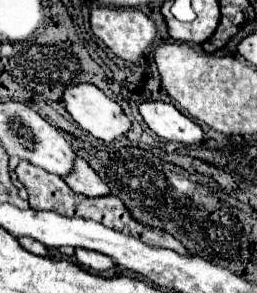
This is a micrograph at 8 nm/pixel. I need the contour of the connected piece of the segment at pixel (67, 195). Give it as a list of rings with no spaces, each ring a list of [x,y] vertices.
[[[20,160],[16,172],[18,172],[18,180],[26,186],[28,194],[30,194],[30,200],[28,200],[28,202],[30,202],[30,206],[32,206],[34,210],[54,210],[54,212],[60,212],[60,214],[64,214],[64,216],[90,218],[90,220],[96,220],[96,222],[100,222],[100,224],[104,224],[104,226],[108,226],[108,228],[114,228],[114,230],[118,230],[118,232],[130,234],[130,236],[134,236],[134,238],[140,238],[140,240],[146,242],[146,244],[162,246],[162,248],[170,248],[170,250],[180,250],[180,254],[182,254],[182,252],[184,252],[184,254],[188,252],[172,234],[168,234],[168,232],[164,232],[164,230],[158,230],[158,228],[148,228],[148,226],[136,222],[136,220],[130,216],[130,212],[124,208],[122,200],[116,198],[116,196],[112,196],[112,194],[96,196],[96,198],[88,198],[88,196],[84,196],[84,194],[76,194],[76,192],[72,192],[72,190],[68,188],[68,184],[66,184],[60,176],[50,174],[50,172],[42,170],[42,168],[26,162],[26,160]]]

